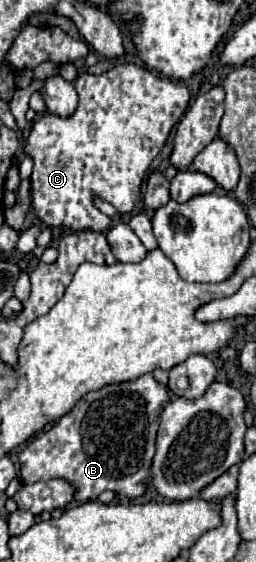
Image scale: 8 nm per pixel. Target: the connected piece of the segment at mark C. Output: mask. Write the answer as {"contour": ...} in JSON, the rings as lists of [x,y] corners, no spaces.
{"contour":[[[119,63],[115,69],[99,77],[77,77],[73,87],[79,95],[79,105],[73,115],[59,117],[55,113],[39,115],[25,141],[23,153],[33,159],[31,173],[31,207],[37,221],[47,227],[69,227],[73,231],[91,229],[107,231],[109,221],[95,207],[93,199],[111,203],[119,213],[131,213],[141,203],[141,181],[151,161],[163,149],[173,125],[181,119],[189,105],[189,91],[181,81],[149,71],[135,63]]]}

